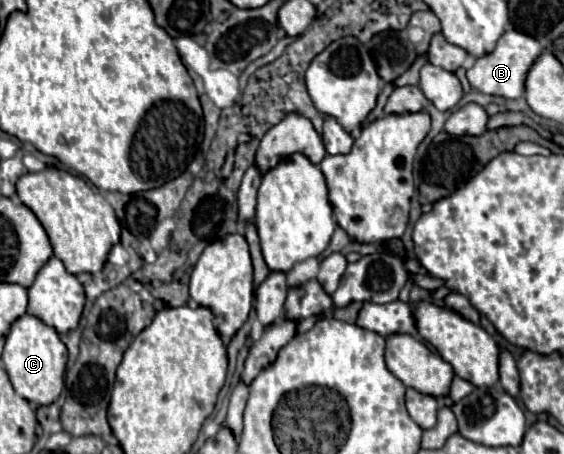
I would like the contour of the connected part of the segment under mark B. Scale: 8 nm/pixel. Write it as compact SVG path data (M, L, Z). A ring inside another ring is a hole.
M507 30L501 36L501 40L497 40L497 46L489 56L481 56L475 60L475 64L467 70L467 80L481 94L495 94L495 96L503 96L503 98L521 98L525 74L539 54L541 54L541 46L535 38L521 34L517 30Z

